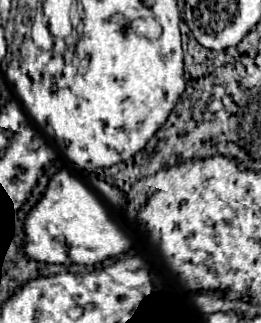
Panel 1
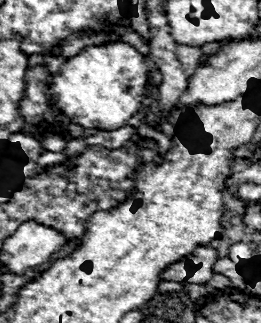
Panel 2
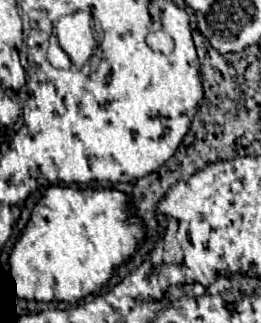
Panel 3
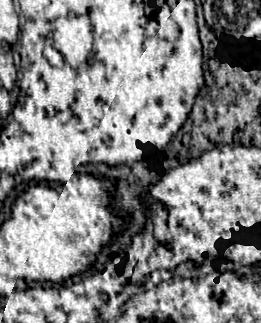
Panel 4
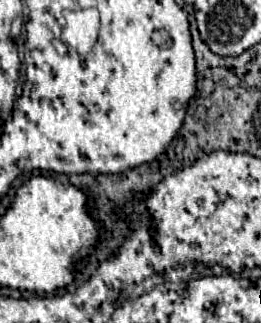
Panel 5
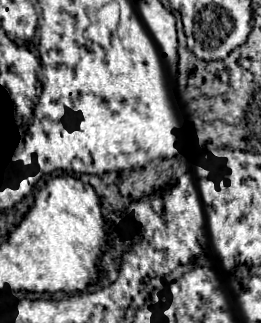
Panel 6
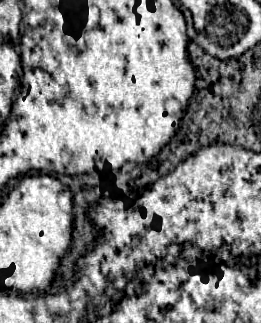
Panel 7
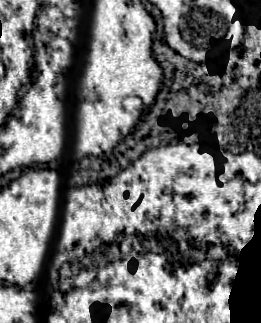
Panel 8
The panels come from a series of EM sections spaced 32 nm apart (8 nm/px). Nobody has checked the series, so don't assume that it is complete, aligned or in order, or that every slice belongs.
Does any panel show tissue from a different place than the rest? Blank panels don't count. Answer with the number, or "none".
2

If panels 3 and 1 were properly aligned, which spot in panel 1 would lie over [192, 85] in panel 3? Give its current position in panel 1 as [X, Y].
[175, 75]

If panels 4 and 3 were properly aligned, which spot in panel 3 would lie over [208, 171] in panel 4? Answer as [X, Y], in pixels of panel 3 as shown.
[212, 181]

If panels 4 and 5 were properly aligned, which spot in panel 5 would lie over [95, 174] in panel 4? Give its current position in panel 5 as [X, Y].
[90, 184]

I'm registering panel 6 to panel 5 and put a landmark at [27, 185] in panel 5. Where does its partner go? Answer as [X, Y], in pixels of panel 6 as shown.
[51, 186]

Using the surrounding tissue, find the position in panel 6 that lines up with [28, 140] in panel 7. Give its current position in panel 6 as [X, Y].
[51, 140]

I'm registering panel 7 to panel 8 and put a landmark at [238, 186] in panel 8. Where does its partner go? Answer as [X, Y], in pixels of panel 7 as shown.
[260, 182]

